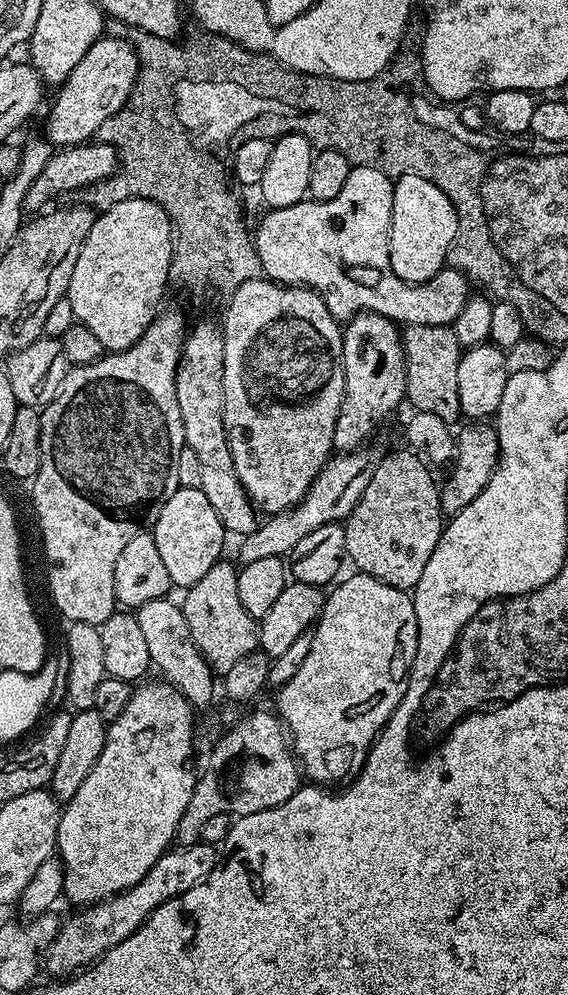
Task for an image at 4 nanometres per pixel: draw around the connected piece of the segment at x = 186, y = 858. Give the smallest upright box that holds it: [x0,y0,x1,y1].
[42,842,217,978]

